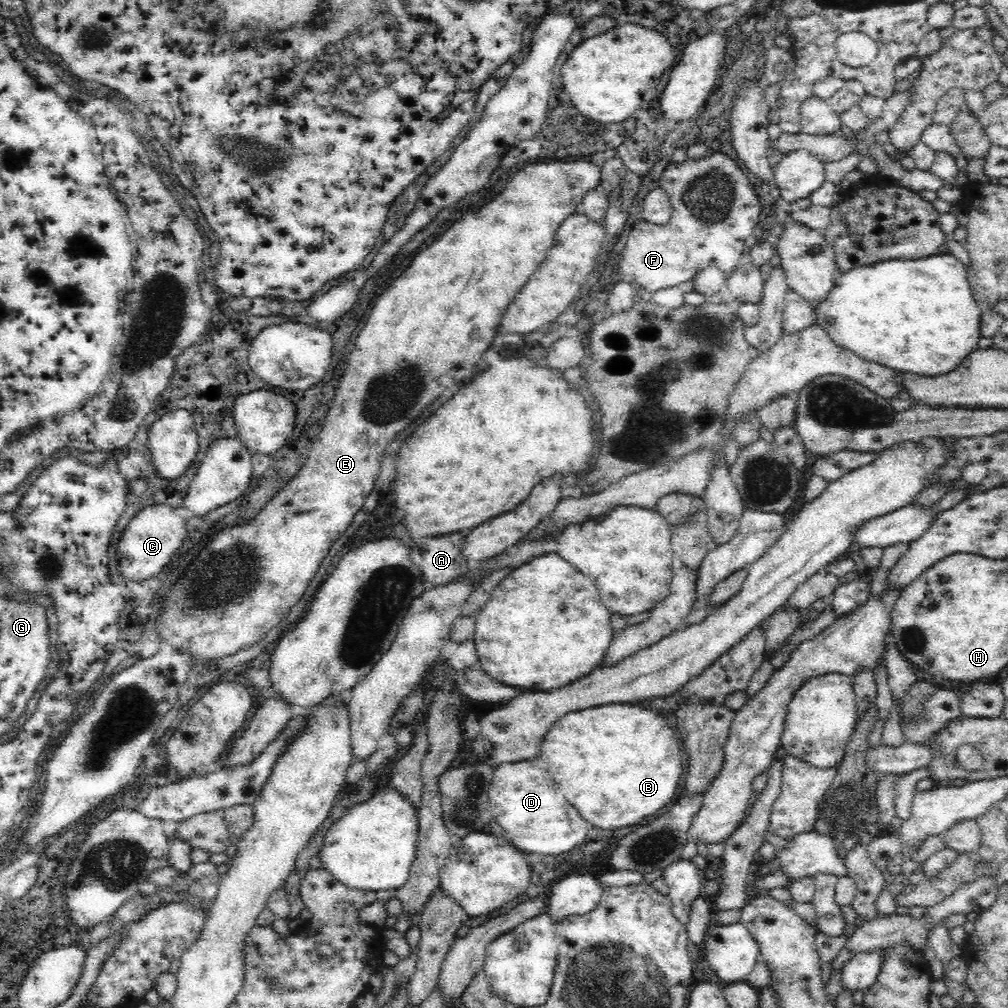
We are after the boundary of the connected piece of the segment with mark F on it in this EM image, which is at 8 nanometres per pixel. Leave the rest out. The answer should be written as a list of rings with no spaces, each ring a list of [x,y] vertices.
[[[719,152],[698,159],[687,157],[682,164],[670,162],[664,172],[658,170],[656,174],[658,174],[658,187],[669,197],[672,216],[664,226],[653,225],[641,219],[634,224],[628,242],[622,248],[622,260],[618,268],[620,280],[628,281],[634,289],[642,288],[648,294],[654,294],[658,290],[693,280],[694,273],[706,265],[718,267],[730,275],[746,260],[743,252],[744,242],[752,234],[762,212],[760,198],[746,174],[735,161]]]

